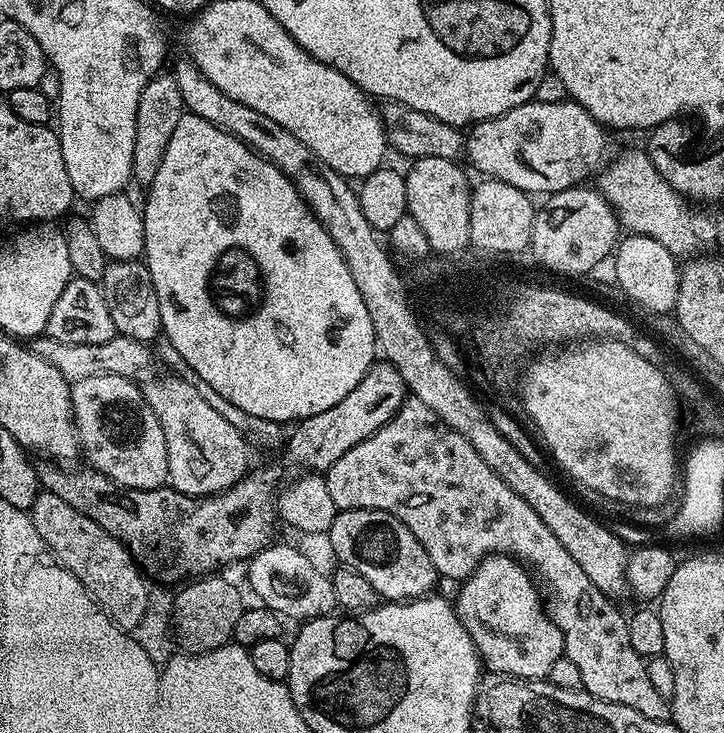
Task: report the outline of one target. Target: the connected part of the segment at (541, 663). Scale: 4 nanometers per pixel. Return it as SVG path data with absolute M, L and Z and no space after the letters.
M487 556L459 588L460 597L455 597L454 607L474 642L483 667L504 678L543 680L548 677L550 666L554 666L554 662L564 655L564 635L546 611L541 589L533 573L510 556Z

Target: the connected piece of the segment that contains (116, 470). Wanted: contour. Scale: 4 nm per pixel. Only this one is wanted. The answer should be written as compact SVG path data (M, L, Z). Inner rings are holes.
M102 374L98 378L77 380L71 385L71 389L72 414L76 422L76 432L80 436L81 449L86 456L88 452L87 463L121 488L154 490L165 487L168 484L166 434L162 434L162 422L154 418L154 410L150 410L141 385L126 376Z

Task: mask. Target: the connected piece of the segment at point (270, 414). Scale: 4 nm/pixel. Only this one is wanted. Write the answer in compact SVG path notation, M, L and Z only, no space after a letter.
M185 114L170 137L170 146L166 146L162 166L158 166L158 174L154 174L154 182L147 192L148 201L142 204L146 230L142 260L150 270L150 278L154 278L158 310L162 314L162 332L174 350L178 350L178 354L190 362L195 373L203 377L208 385L214 386L227 401L248 415L284 426L287 420L299 422L314 414L322 414L322 410L330 410L330 406L342 402L342 398L346 398L346 394L350 394L350 390L362 382L378 356L376 335L370 314L366 314L366 302L362 302L362 294L358 294L358 286L354 286L354 278L350 278L350 270L338 246L334 246L330 234L326 234L318 218L308 209L307 202L298 194L290 178L282 174L278 165L265 160L218 126L206 122L206 118Z

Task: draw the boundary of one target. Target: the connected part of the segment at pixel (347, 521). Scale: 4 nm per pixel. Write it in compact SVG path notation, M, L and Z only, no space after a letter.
M346 508L337 511L326 539L333 554L340 559L339 563L362 574L362 578L374 586L377 597L385 601L416 600L429 595L438 583L434 562L430 562L430 554L422 550L422 542L418 542L398 518L382 510Z

